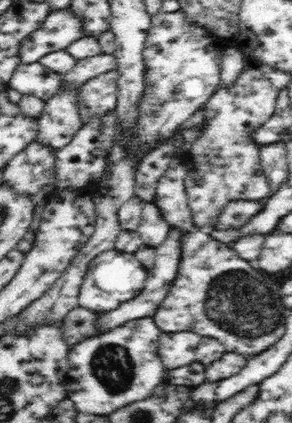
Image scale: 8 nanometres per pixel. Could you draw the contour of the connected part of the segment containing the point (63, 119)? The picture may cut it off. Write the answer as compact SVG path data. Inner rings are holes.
M63 85L45 102L38 117L38 132L34 141L58 150L71 143L83 123L80 120L76 95L79 87Z

